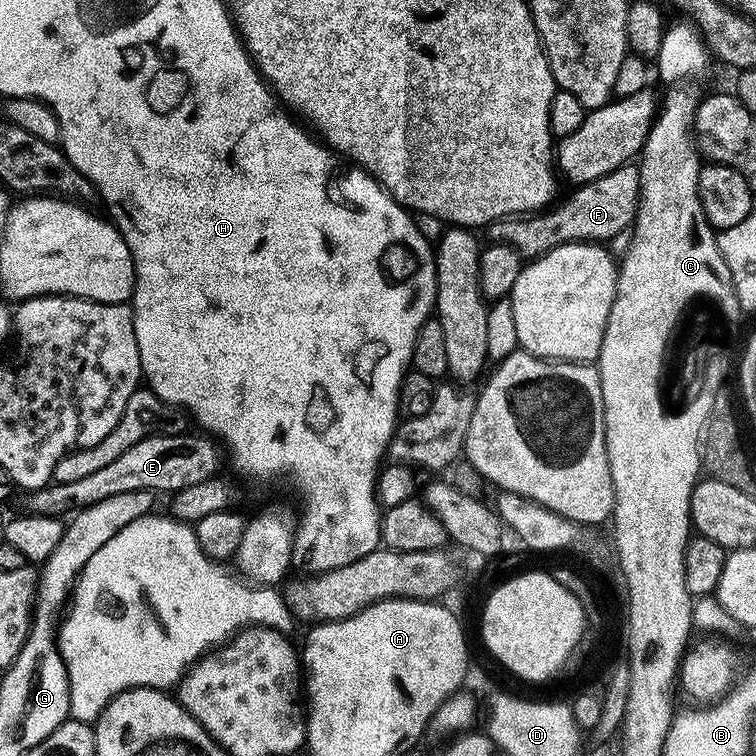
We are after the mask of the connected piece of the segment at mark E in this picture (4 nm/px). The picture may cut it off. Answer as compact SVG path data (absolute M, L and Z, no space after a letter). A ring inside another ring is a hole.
M157 434L147 436L138 446L126 450L122 458L117 458L111 466L106 466L103 470L98 470L98 474L90 474L90 478L82 478L82 482L66 482L57 484L55 482L43 488L40 492L33 492L27 497L31 515L34 516L59 516L65 515L67 508L71 510L83 510L94 506L98 502L106 502L106 498L118 498L118 494L134 494L135 492L167 492L173 494L186 490L187 487L198 486L207 480L213 479L220 468L220 452L217 441L209 438L207 435L200 436L168 436L169 434Z

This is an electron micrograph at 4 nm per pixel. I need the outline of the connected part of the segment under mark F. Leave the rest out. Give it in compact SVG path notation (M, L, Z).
M629 166L614 170L614 174L598 178L598 182L577 187L573 192L576 192L573 196L568 196L565 200L563 197L559 203L545 211L497 220L487 229L487 239L516 248L528 262L541 260L554 250L571 244L607 245L635 225L636 216L640 213L642 194L640 169Z

